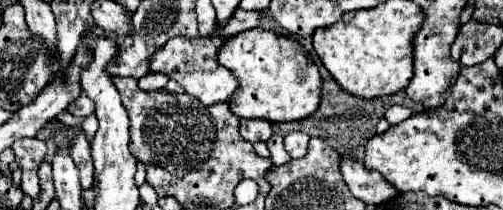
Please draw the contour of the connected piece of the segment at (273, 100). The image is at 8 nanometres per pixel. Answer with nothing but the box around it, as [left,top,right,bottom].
[219,27,323,123]

